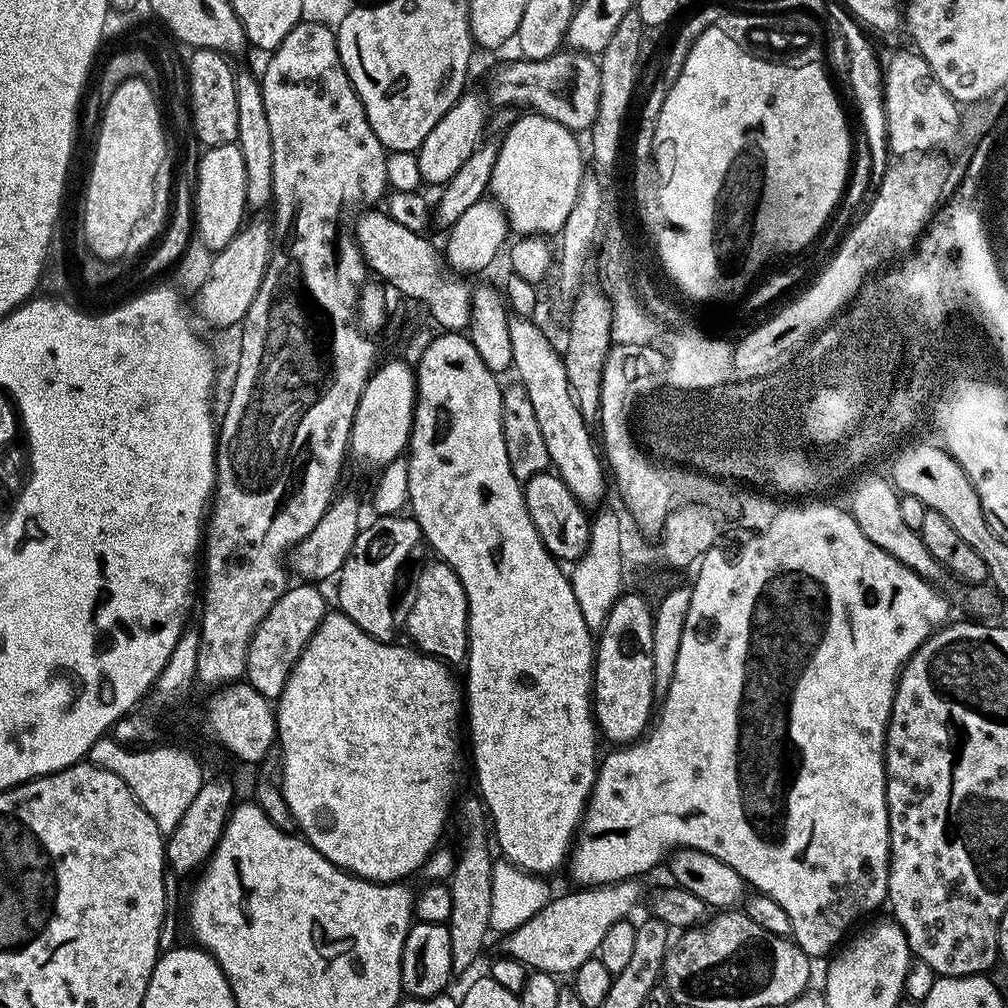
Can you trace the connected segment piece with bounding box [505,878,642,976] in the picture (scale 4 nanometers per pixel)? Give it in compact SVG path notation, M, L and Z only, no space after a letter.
M639 879L621 880L607 885L588 886L557 898L553 897L528 921L509 931L505 952L533 971L553 976L571 975L598 953L602 938L614 922L629 917L642 894Z

